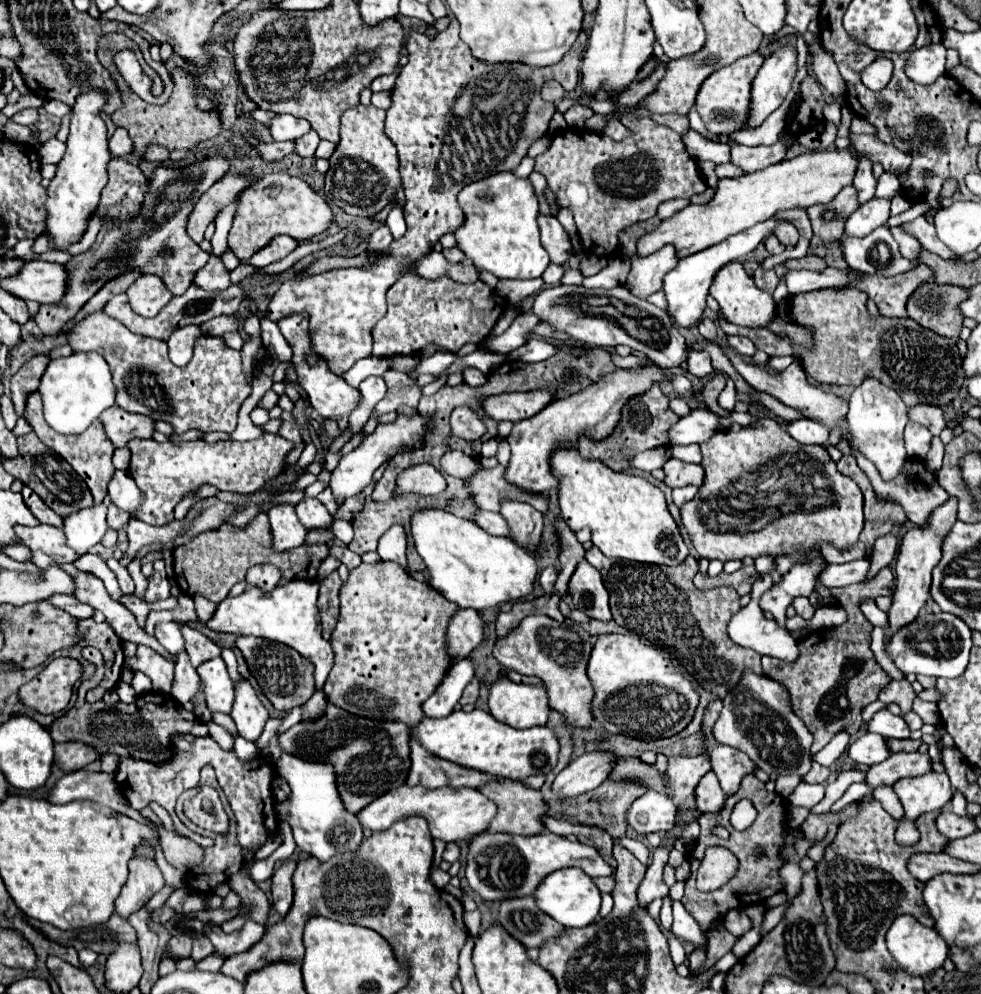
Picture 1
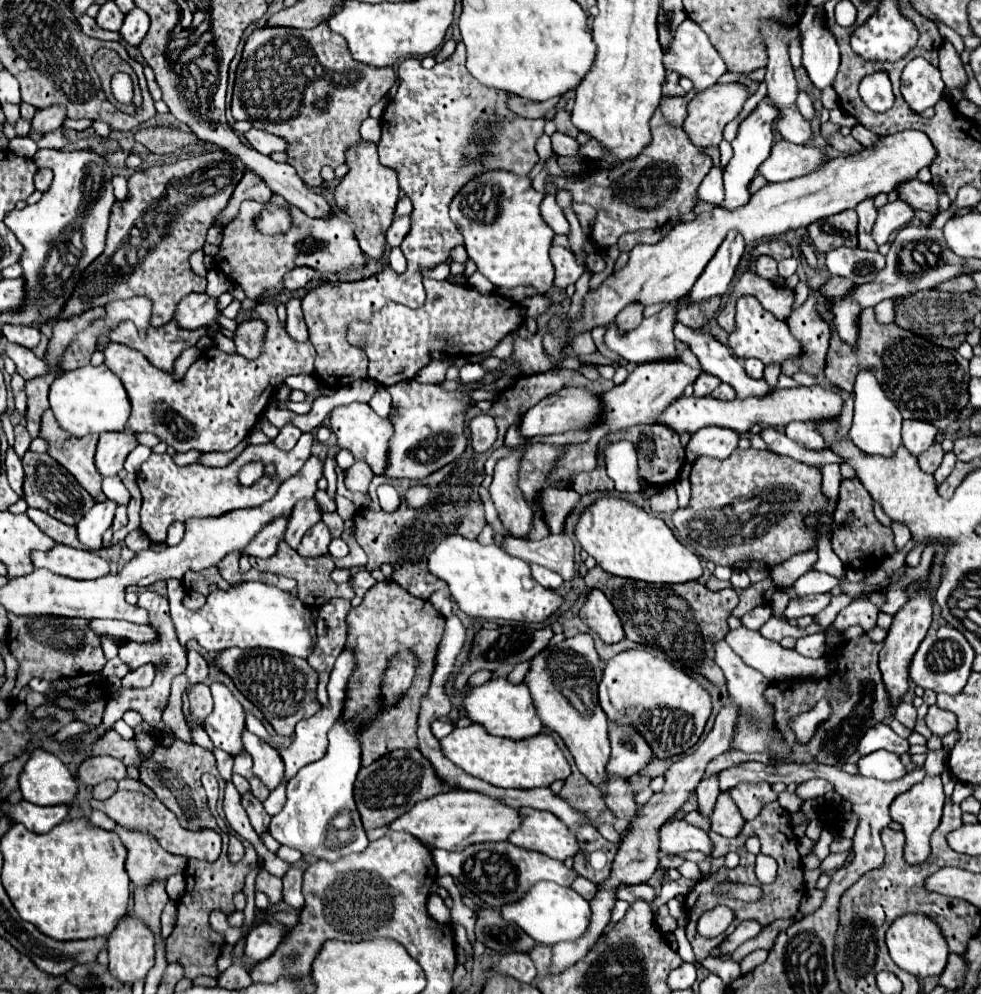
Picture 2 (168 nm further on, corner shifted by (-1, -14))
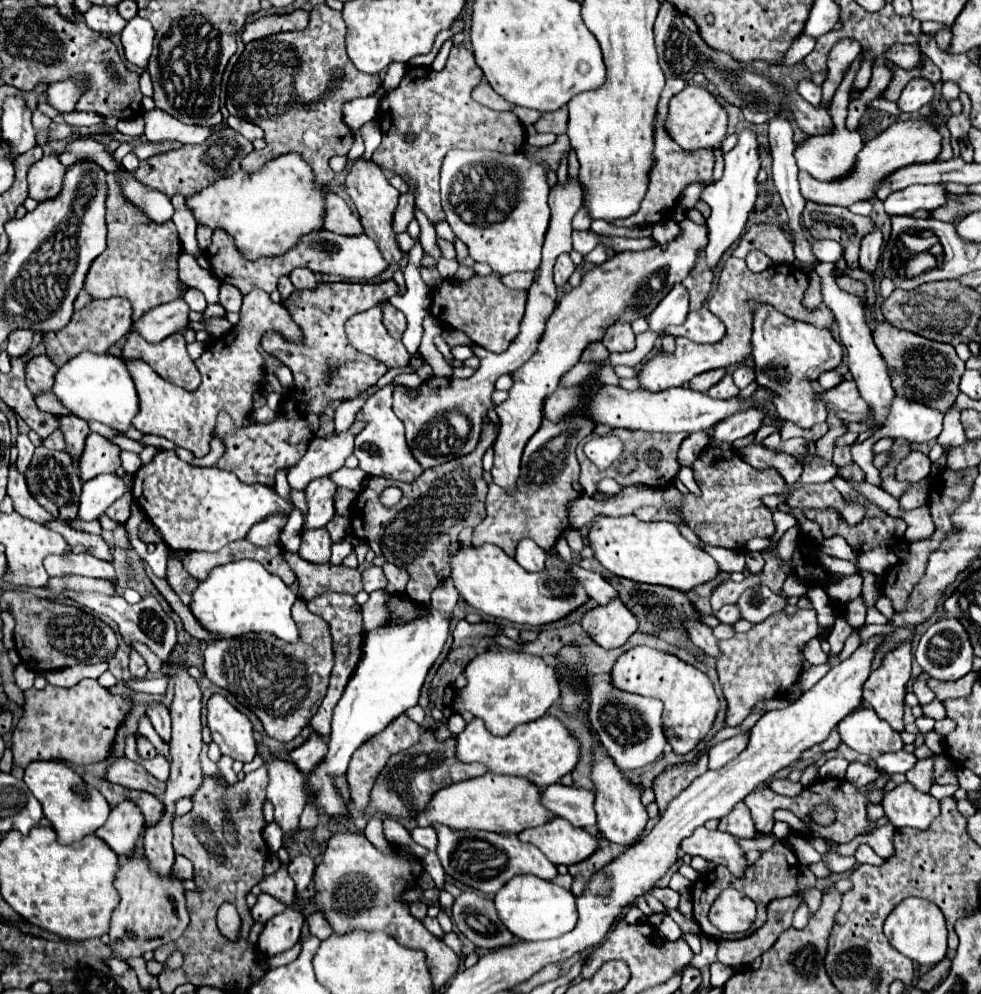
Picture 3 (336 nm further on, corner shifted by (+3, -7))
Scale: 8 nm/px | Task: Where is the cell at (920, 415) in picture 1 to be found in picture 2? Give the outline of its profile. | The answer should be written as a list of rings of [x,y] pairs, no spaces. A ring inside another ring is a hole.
[[[933,444],[925,454],[921,454],[919,458],[919,466],[925,474],[933,474],[939,466],[941,466],[941,460],[943,460],[943,450],[941,450],[941,444]]]

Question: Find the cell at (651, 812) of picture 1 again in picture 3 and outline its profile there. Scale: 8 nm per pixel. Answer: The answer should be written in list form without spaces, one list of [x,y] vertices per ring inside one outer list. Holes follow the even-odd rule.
[[[697,827],[687,839],[681,841],[681,851],[687,855],[699,855],[717,865],[725,865],[735,875],[743,875],[747,867],[747,861],[743,859],[743,851],[739,849],[735,837],[723,831]]]

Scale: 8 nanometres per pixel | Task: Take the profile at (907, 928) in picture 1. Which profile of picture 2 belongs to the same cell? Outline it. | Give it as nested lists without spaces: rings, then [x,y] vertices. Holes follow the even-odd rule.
[[[903,914],[901,918],[897,918],[887,930],[887,948],[893,962],[917,978],[941,976],[947,966],[949,948],[945,936],[941,934],[941,928],[937,928],[937,924],[923,914]]]

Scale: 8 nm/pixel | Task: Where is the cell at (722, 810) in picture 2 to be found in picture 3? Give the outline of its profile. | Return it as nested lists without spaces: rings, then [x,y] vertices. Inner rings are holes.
[[[737,803],[737,805],[733,807],[733,811],[719,821],[719,829],[725,831],[725,833],[731,833],[733,837],[753,839],[753,835],[755,835],[755,825],[753,825],[753,821],[751,821],[751,815],[749,815],[747,805],[745,805],[745,803]]]

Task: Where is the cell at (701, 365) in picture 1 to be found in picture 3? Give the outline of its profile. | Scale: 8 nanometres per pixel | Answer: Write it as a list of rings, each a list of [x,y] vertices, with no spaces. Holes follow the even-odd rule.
[[[713,369],[713,371],[705,371],[697,377],[693,377],[689,381],[689,387],[695,389],[695,391],[701,391],[701,393],[707,393],[709,387],[713,387],[713,383],[719,383],[721,377],[725,375],[725,369]]]

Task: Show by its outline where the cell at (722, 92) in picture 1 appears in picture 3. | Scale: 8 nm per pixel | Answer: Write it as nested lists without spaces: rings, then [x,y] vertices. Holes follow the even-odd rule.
[[[687,85],[681,93],[677,93],[669,103],[669,119],[665,121],[665,127],[669,135],[687,151],[701,149],[701,147],[715,147],[723,141],[727,133],[727,111],[717,101],[713,93],[709,93],[705,87],[699,85]]]

